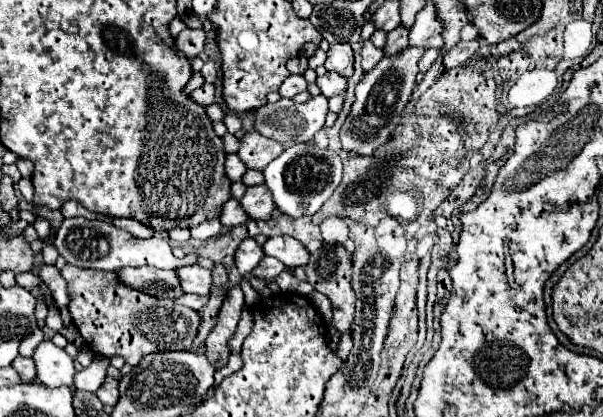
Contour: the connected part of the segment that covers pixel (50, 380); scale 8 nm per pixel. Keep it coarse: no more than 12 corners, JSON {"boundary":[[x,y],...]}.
{"boundary":[[44,340],[34,350],[44,386],[72,386],[74,360]]}

